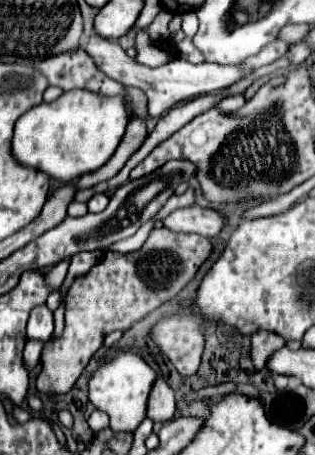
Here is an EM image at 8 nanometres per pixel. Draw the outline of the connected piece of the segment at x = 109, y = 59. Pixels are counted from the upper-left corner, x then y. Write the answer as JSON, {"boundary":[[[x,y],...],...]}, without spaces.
{"boundary":[[[92,35],[90,41],[86,43],[86,51],[90,53],[90,57],[94,59],[94,63],[98,65],[100,71],[104,71],[108,77],[112,77],[118,83],[130,83],[132,87],[138,87],[146,93],[148,98],[148,117],[162,117],[162,113],[166,113],[168,109],[172,109],[176,103],[192,99],[192,97],[200,97],[212,91],[218,91],[222,87],[234,85],[236,81],[240,81],[244,77],[244,69],[258,69],[262,65],[270,65],[276,59],[280,59],[286,51],[288,45],[284,41],[274,41],[270,43],[266,49],[262,49],[258,55],[250,57],[244,65],[220,65],[220,63],[202,63],[202,65],[192,65],[188,61],[184,61],[182,57],[172,59],[168,65],[162,65],[158,69],[140,65],[136,59],[128,57],[126,51],[116,43],[116,41],[108,41],[102,39],[98,35]]]}

